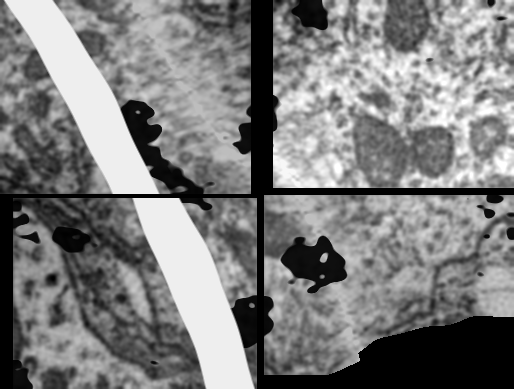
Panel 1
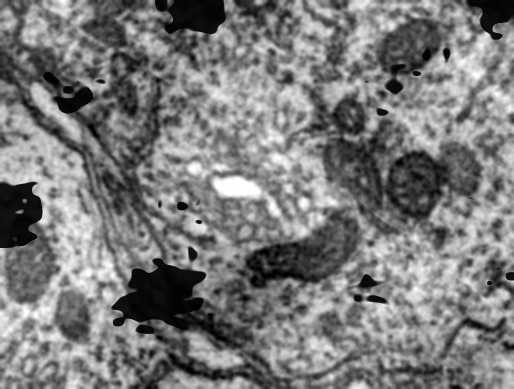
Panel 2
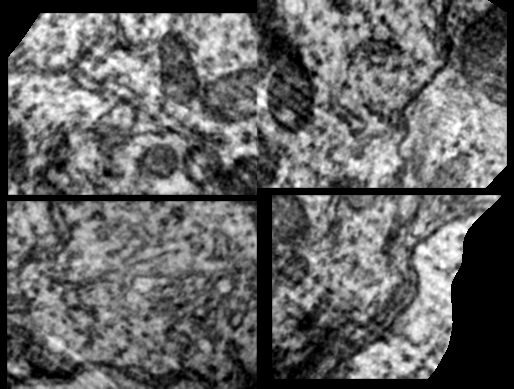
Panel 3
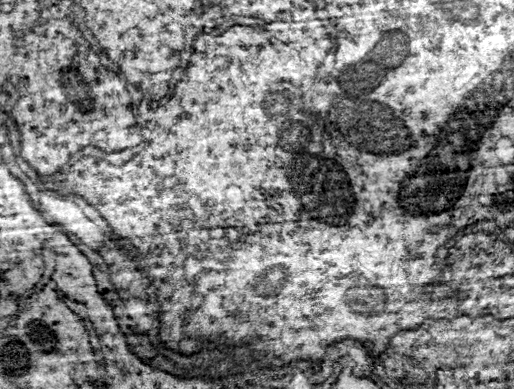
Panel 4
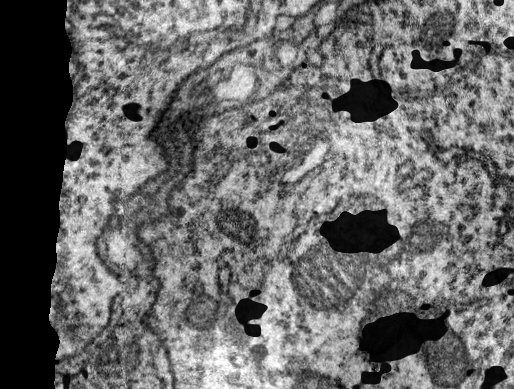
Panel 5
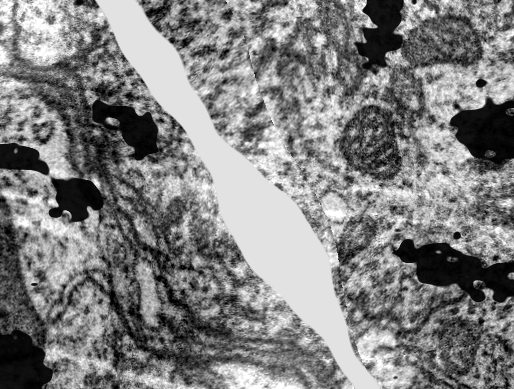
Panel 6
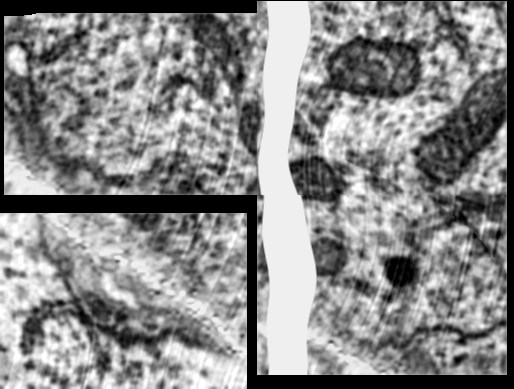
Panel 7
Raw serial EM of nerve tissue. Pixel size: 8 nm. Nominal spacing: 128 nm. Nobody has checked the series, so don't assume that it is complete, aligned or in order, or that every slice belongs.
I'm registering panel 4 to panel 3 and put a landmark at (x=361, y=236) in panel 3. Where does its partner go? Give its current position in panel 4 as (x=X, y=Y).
(x=325, y=321)

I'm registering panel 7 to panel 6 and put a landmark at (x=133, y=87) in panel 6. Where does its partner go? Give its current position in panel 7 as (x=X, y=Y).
(x=81, y=106)

